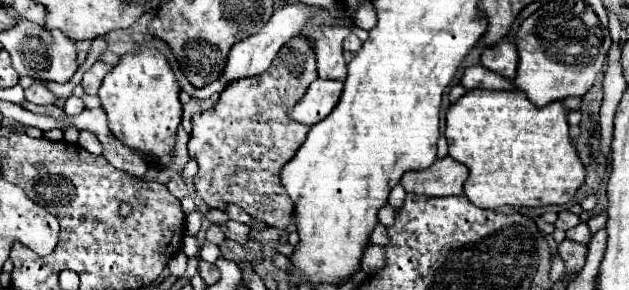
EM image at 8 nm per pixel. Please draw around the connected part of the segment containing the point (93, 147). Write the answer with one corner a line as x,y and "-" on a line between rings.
82,130
82,132
80,132
80,146
82,146
84,150
88,150
90,154
94,154
94,156
102,156
102,144
100,144
98,138
96,138
92,132
88,132
88,130

